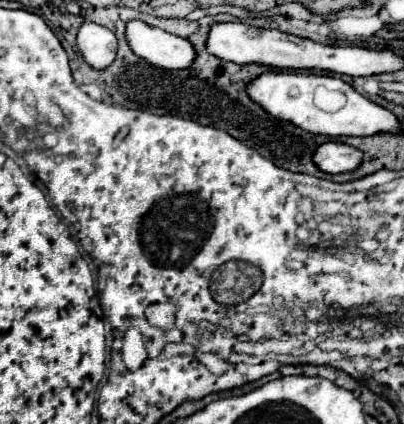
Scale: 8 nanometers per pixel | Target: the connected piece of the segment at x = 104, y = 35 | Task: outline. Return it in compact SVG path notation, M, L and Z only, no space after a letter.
M85 21L77 33L77 47L93 69L105 69L117 53L115 33L93 21Z

